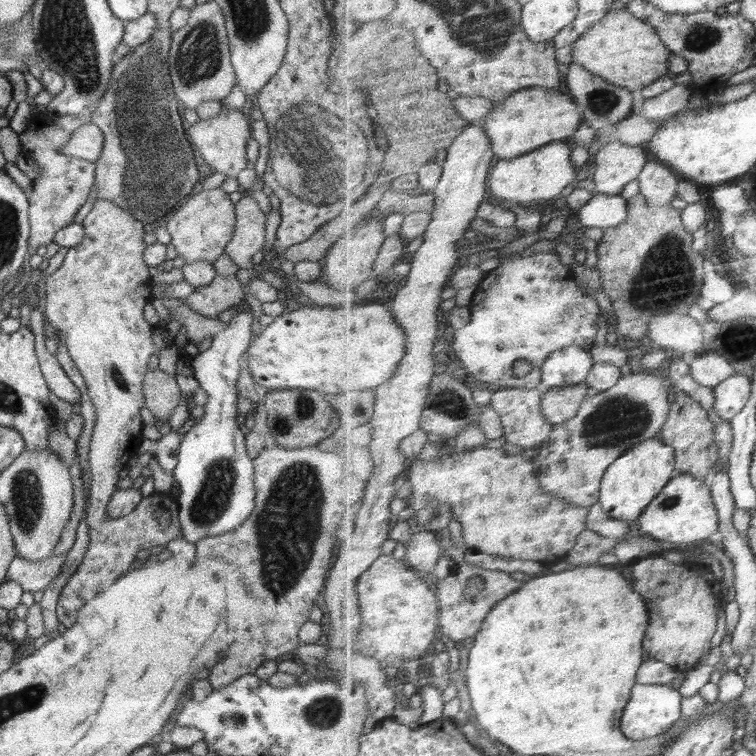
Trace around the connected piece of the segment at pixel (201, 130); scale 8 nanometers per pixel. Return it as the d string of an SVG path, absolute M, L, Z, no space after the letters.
M222 102L218 116L207 120L199 118L194 124L184 122L184 130L188 134L188 140L194 148L198 148L206 164L210 164L214 170L226 177L236 177L241 170L250 165L246 159L246 142L251 138L251 118L244 116L242 108L230 109Z

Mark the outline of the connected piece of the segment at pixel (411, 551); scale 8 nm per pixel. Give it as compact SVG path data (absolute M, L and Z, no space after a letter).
M414 529L411 542L406 548L404 560L429 578L432 578L434 568L438 566L438 560L445 552L439 537L437 532L431 530Z

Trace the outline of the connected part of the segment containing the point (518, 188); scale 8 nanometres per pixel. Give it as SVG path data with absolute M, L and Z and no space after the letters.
M555 140L518 158L501 159L489 179L492 193L501 200L527 206L552 202L569 184L579 180L579 171L573 162L573 152L568 140Z

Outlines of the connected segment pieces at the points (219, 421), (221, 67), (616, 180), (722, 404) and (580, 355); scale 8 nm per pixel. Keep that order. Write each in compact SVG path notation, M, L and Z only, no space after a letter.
M249 306L225 324L206 351L191 358L193 377L208 394L204 414L184 435L178 448L176 468L171 472L179 484L177 503L184 538L193 545L199 538L229 533L254 510L254 466L245 447L245 429L236 423L239 414L237 380L245 350L253 340L254 319Z
M217 2L193 6L187 24L173 32L167 63L180 106L196 111L202 102L222 101L230 94L237 78L231 65L225 18Z
M622 141L608 142L595 152L595 192L622 194L643 174L650 158L645 146L630 146Z
M744 374L734 375L715 388L717 414L732 421L744 410L753 393L753 379Z
M580 345L556 350L548 356L546 364L542 367L543 381L540 383L539 389L545 395L558 387L566 388L586 384L595 364L595 355Z

